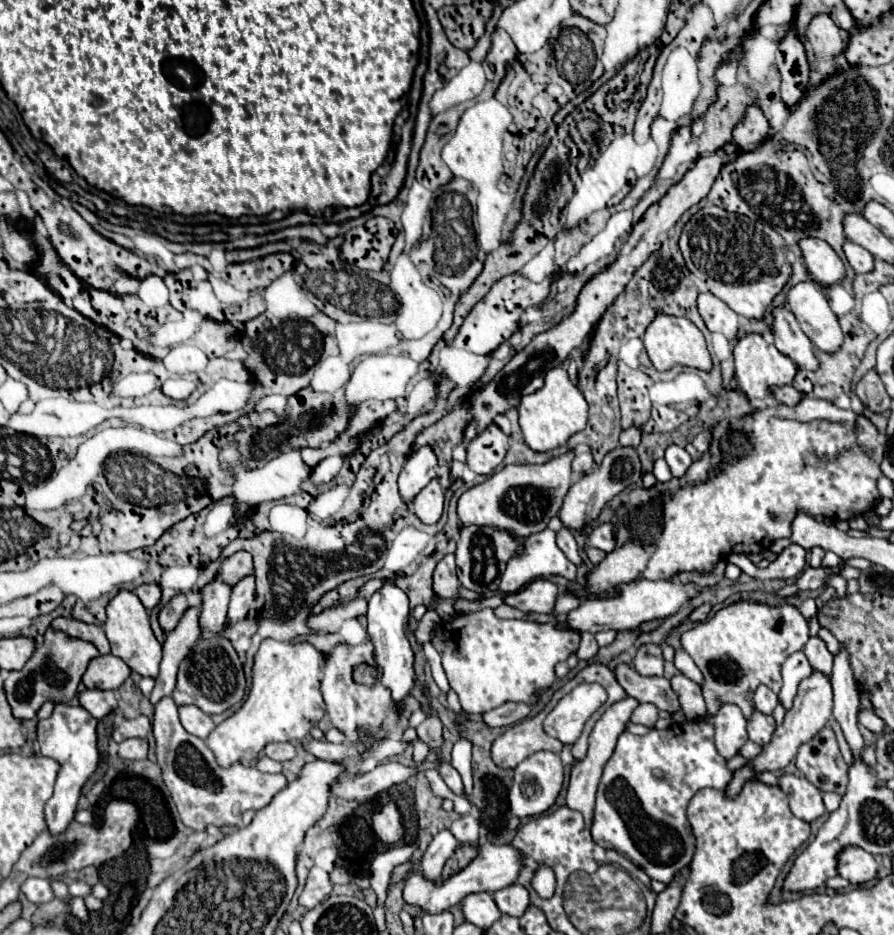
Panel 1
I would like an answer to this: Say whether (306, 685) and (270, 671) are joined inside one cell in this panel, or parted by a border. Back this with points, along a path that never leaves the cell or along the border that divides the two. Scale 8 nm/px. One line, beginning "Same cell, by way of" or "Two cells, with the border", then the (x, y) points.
Same cell, by way of (288, 685)

